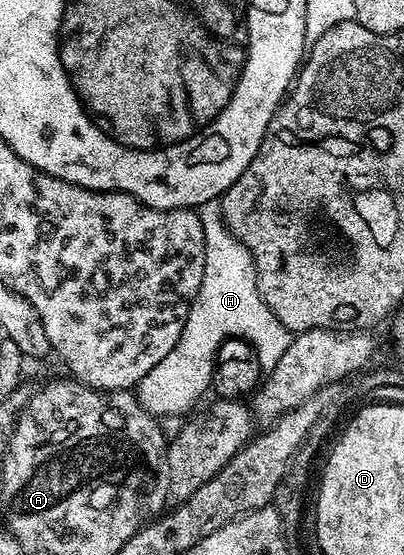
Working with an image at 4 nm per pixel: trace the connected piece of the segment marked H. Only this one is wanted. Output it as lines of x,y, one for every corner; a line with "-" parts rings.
222,200
206,201
198,206
197,212
201,219
201,231
205,231
205,271
201,279
201,287
191,304
189,315
185,319
185,327
181,331
181,339
177,339
177,347
145,375
137,386
137,396
139,404
147,410
148,413
156,418
179,417
182,413
190,414
195,404
203,397
206,389
210,390
215,376
215,356
221,347
221,343
229,337
243,337
257,351
257,359
265,371
277,367
281,355
289,351
289,343
293,336
291,330
286,329
277,319
277,315
272,311
257,287
257,275
255,274
255,260
251,252
245,247
245,243
232,235
227,229
227,224
223,218

